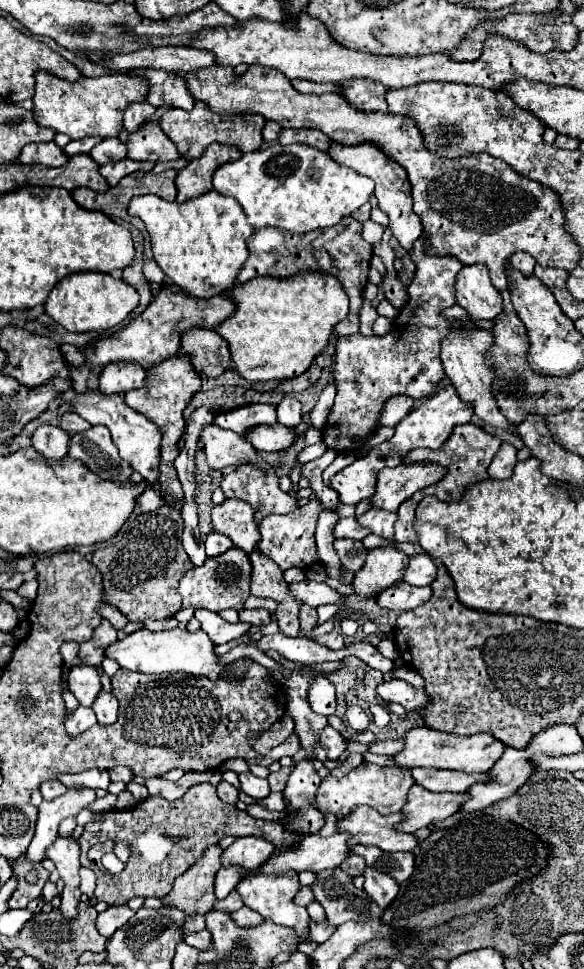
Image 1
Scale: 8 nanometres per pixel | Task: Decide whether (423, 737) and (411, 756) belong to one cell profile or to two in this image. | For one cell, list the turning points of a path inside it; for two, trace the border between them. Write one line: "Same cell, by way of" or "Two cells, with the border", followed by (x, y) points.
Same cell, by way of (419, 752)

